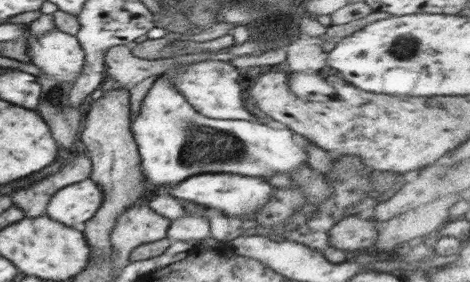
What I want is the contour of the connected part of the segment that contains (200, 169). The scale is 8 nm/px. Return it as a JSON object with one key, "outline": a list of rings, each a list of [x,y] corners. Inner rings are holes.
{"outline":[[[171,69],[156,79],[142,100],[141,108],[138,114],[134,116],[130,127],[141,157],[142,173],[151,184],[155,184],[155,186],[175,184],[175,182],[181,182],[189,176],[203,174],[203,172],[227,172],[234,175],[267,179],[270,176],[285,173],[290,176],[293,169],[301,165],[307,166],[305,147],[293,142],[295,134],[289,130],[273,130],[269,126],[257,124],[257,122],[223,121],[199,114],[186,99],[186,96],[174,85],[172,78],[178,72],[180,72],[179,69]]]}

